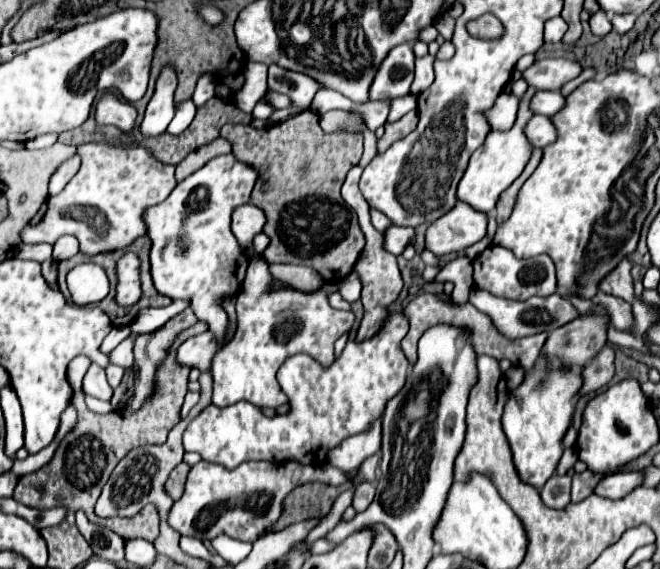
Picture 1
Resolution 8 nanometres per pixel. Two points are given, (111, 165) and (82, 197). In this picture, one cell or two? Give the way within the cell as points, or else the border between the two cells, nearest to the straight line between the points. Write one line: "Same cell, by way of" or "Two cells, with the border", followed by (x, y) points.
Same cell, by way of (93, 188)

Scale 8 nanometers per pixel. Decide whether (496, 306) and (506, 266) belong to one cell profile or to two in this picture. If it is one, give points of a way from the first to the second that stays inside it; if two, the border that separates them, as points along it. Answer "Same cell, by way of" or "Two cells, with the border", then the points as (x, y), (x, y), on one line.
Two cells, with the border (474, 286), (487, 290), (497, 297), (506, 297), (507, 299), (514, 300), (525, 300), (532, 296), (547, 296), (559, 291)

